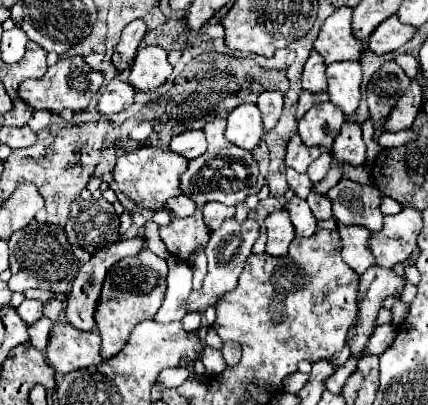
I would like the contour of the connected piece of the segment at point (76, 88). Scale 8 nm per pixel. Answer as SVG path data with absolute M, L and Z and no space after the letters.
M70 56L60 58L54 66L46 70L46 74L38 80L26 80L18 88L18 96L28 102L34 110L50 110L50 112L62 112L64 108L70 110L84 110L92 96L102 86L102 74L92 70L82 56Z

